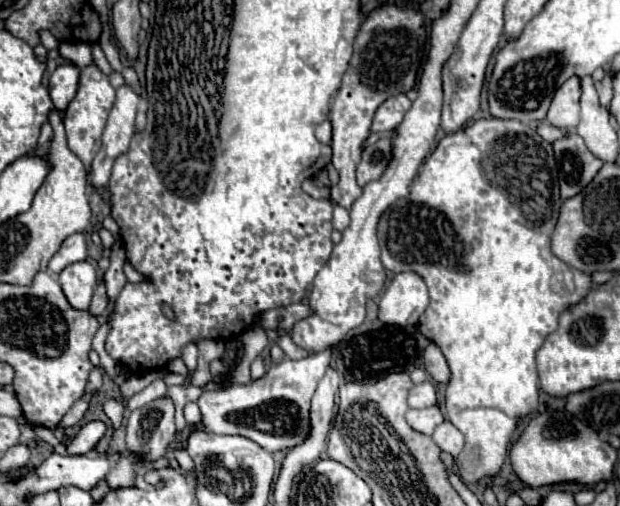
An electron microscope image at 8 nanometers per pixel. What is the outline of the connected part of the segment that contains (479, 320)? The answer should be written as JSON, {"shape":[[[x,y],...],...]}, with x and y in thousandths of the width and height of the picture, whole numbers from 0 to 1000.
{"shape":[[[785,233],[785,237],[769,237],[763,249],[744,253],[737,261],[727,261],[711,273],[705,285],[702,300],[685,316],[679,344],[673,344],[669,360],[663,364],[663,379],[656,391],[644,391],[627,415],[618,419],[608,451],[611,466],[611,486],[615,486],[615,518],[624,534],[634,542],[644,538],[669,538],[676,542],[689,569],[692,569],[692,605],[676,628],[676,656],[702,676],[715,700],[721,700],[724,727],[727,727],[727,751],[721,759],[718,775],[718,794],[721,794],[721,822],[724,830],[744,850],[750,862],[750,885],[737,901],[734,917],[740,925],[740,941],[747,953],[773,953],[779,941],[798,941],[815,905],[818,905],[818,881],[827,850],[834,846],[834,830],[847,818],[856,818],[866,810],[866,727],[863,727],[863,700],[876,684],[879,668],[898,652],[898,628],[902,621],[940,593],[953,569],[953,545],[944,538],[931,538],[927,530],[918,530],[918,522],[898,514],[885,490],[885,458],[892,458],[902,427],[902,364],[898,364],[898,328],[895,328],[895,308],[892,308],[892,289],[889,281],[879,281],[863,253],[837,241],[837,237],[805,237],[805,233]]]}

